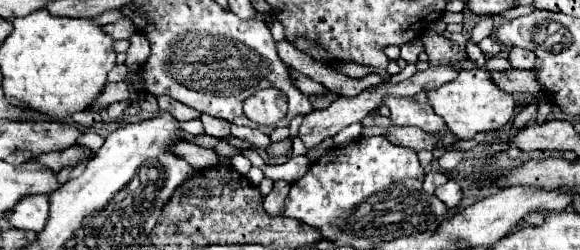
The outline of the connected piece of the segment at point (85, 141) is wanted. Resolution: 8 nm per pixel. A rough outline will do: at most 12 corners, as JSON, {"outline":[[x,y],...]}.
{"outline":[[84,132],[78,138],[80,146],[94,152],[102,146],[104,138],[94,132]]}

